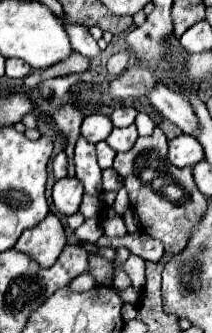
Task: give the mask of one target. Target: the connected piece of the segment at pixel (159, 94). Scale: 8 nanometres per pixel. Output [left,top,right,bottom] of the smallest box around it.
[146,83,196,135]

